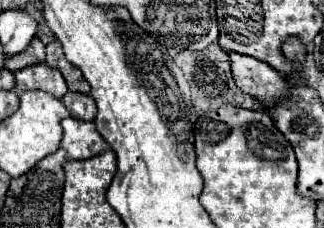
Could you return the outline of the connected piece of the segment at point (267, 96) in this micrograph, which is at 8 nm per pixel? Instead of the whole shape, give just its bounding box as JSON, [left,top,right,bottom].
[229,51,289,109]

